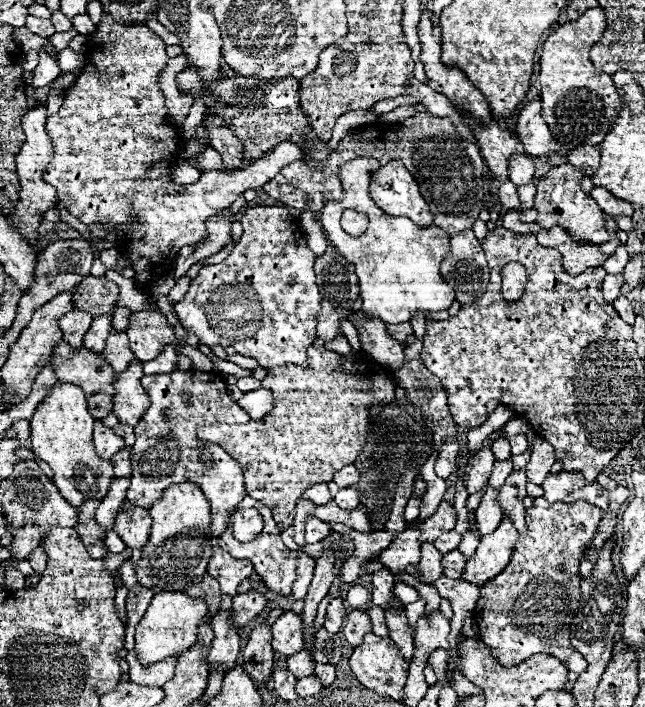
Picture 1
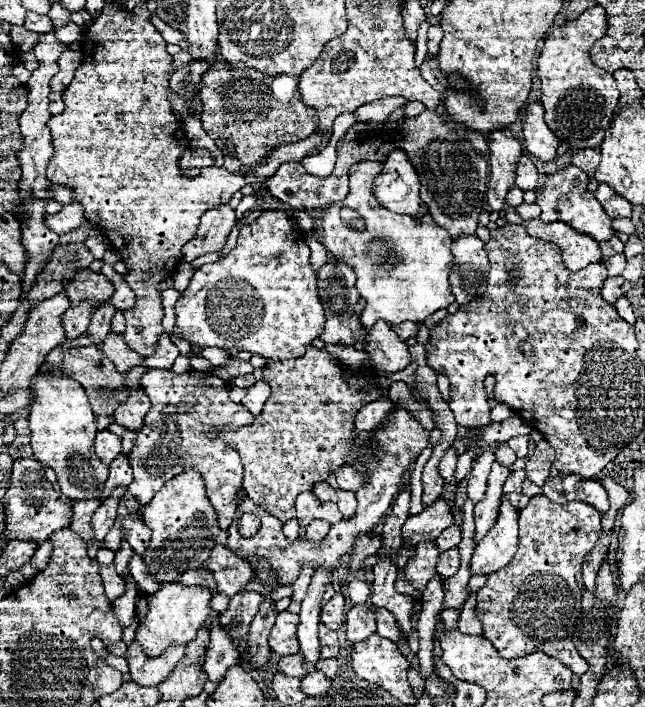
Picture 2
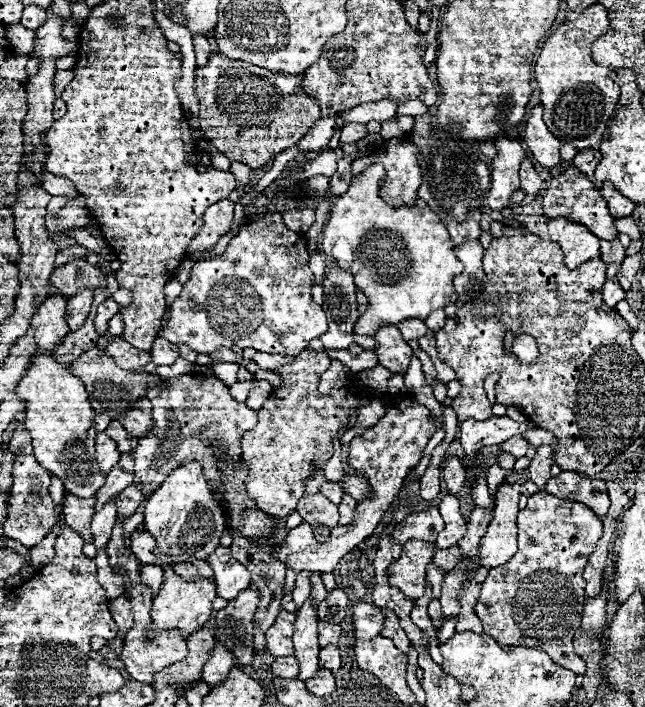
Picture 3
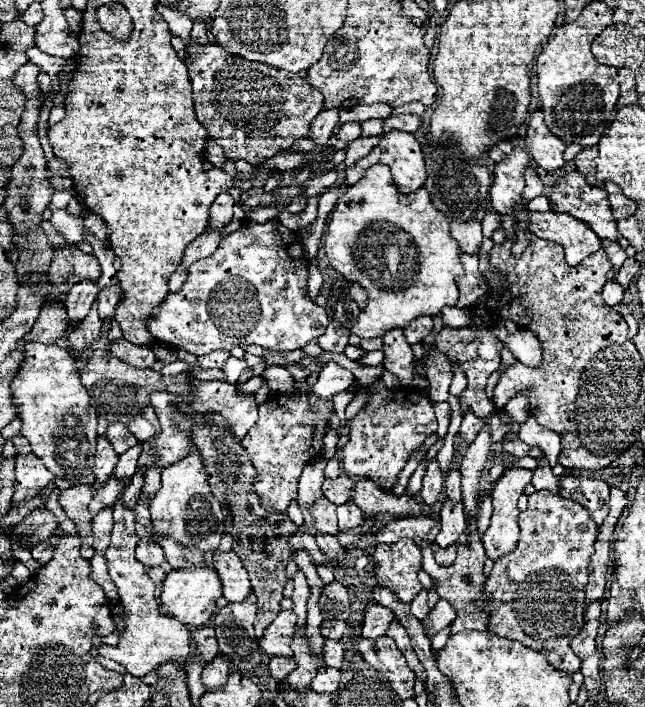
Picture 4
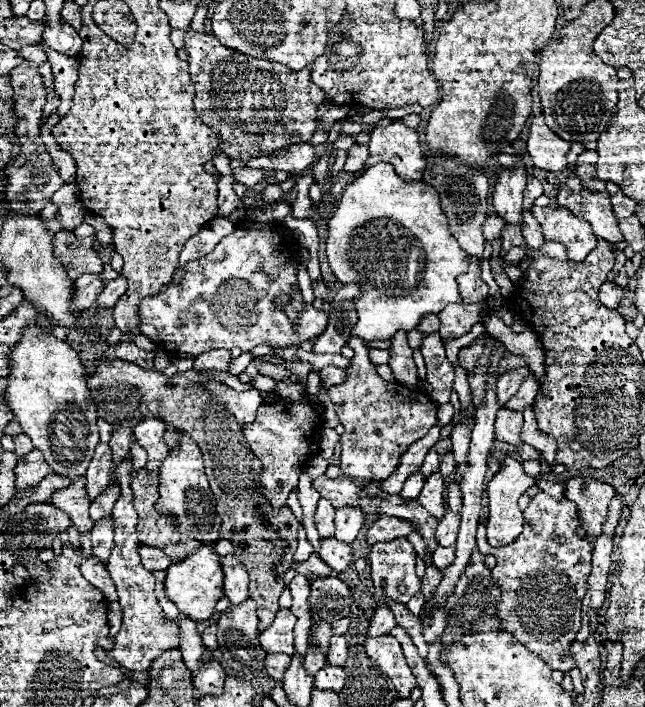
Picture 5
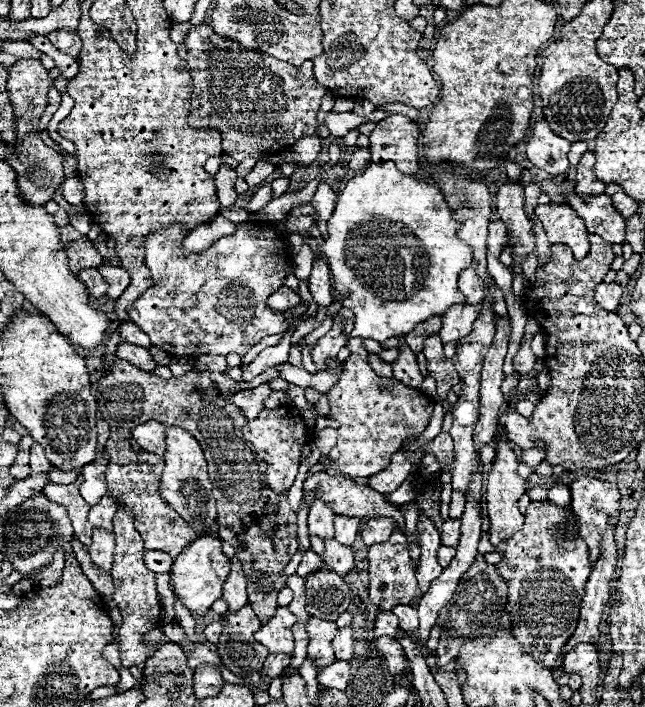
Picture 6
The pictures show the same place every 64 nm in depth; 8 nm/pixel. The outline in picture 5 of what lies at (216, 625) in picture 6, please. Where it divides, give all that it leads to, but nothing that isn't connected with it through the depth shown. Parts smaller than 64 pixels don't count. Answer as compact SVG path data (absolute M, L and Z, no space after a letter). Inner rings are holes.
M216 624L208 626L208 628L202 632L202 642L204 642L204 646L206 646L210 652L218 648L218 640L216 640Z

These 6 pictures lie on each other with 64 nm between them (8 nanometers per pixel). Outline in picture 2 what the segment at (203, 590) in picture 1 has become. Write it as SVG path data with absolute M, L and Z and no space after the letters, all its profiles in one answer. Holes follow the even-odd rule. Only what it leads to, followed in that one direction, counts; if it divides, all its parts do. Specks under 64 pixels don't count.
M198 568L198 570L186 570L180 576L180 582L184 582L184 586L206 586L212 590L212 594L216 594L216 582L214 582L214 574L210 574L208 568Z

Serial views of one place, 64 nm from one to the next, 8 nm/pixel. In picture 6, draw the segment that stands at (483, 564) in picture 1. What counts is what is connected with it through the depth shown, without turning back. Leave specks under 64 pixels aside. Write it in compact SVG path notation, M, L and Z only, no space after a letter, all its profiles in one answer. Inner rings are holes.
M498 434L496 436L496 458L492 462L492 470L486 478L486 510L488 510L488 516L490 516L490 522L492 522L492 530L490 530L490 542L492 546L498 546L502 544L504 540L512 538L512 534L516 534L522 524L524 524L524 516L520 514L518 510L518 498L526 492L526 480L520 478L516 474L516 468L518 468L518 458L516 458L516 452L510 448L510 442L506 438L506 434Z

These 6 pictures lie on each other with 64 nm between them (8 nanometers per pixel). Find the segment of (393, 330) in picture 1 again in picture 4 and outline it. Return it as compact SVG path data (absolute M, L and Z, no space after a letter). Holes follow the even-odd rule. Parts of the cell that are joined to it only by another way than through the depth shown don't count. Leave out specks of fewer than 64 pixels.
M416 318L412 324L404 328L404 334L410 344L418 344L428 334L432 334L432 330L434 330L434 318Z

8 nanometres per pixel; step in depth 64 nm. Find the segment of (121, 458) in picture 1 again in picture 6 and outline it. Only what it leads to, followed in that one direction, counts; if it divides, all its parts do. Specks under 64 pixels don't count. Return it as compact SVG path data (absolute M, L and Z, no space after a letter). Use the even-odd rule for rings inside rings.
M102 498L98 506L94 506L88 514L90 522L94 524L94 528L102 528L102 530L112 530L112 518L116 514L116 502L112 498Z

